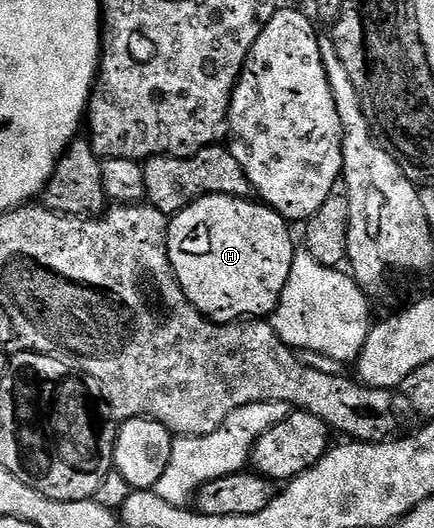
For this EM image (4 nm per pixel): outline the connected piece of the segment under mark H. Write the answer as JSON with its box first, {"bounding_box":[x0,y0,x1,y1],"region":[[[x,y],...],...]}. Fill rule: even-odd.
{"bounding_box":[168,195,298,323],"region":[[[207,195],[198,201],[194,201],[186,209],[182,209],[177,215],[171,216],[168,224],[168,256],[170,265],[178,277],[178,285],[182,285],[182,293],[207,319],[212,319],[215,323],[234,323],[245,319],[259,319],[271,316],[276,306],[280,303],[282,289],[286,289],[286,281],[290,277],[290,269],[294,265],[294,257],[298,250],[298,243],[292,240],[292,231],[289,220],[282,218],[274,208],[268,206],[263,201],[255,198],[240,199],[236,195]]]}

